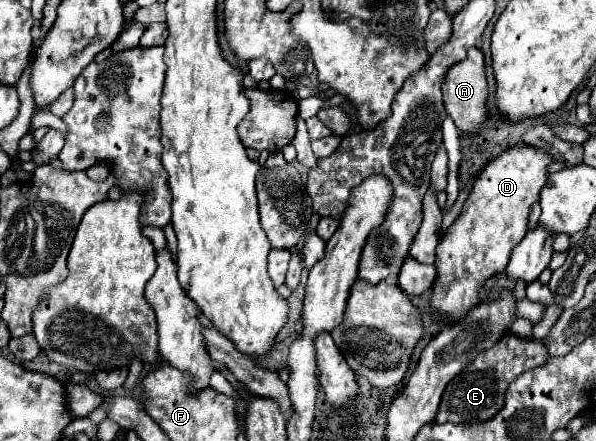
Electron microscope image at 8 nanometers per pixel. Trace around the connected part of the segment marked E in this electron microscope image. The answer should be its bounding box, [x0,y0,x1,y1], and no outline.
[436,333,550,425]

